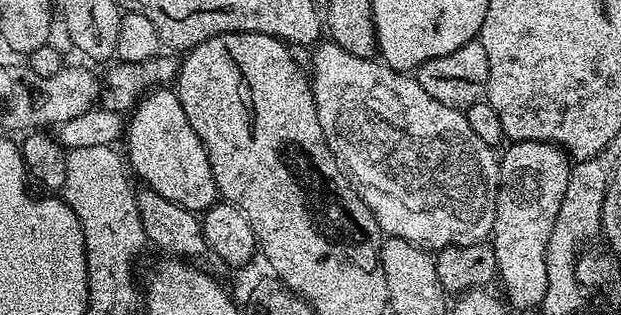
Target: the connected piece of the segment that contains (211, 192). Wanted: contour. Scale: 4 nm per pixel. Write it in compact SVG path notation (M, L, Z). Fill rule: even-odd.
M159 86L134 105L124 128L125 144L124 156L129 171L135 177L138 175L145 187L168 198L168 202L176 202L176 206L187 208L195 214L204 213L219 203L216 178L212 178L208 154L200 138L196 138L196 130L188 126L188 118L184 115L184 106L180 106L177 91Z

